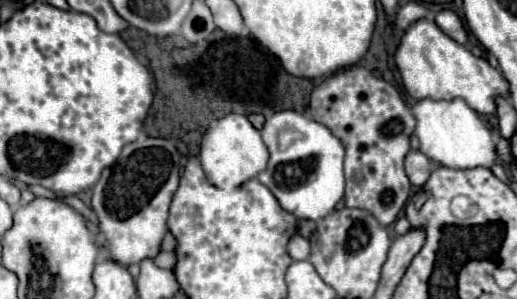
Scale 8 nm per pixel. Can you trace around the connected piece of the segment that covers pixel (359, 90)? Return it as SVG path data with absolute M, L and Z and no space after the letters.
M362 66L342 68L312 90L308 114L328 126L346 148L346 206L370 210L380 224L392 224L404 210L412 190L404 172L404 156L410 152L414 116L398 90Z

